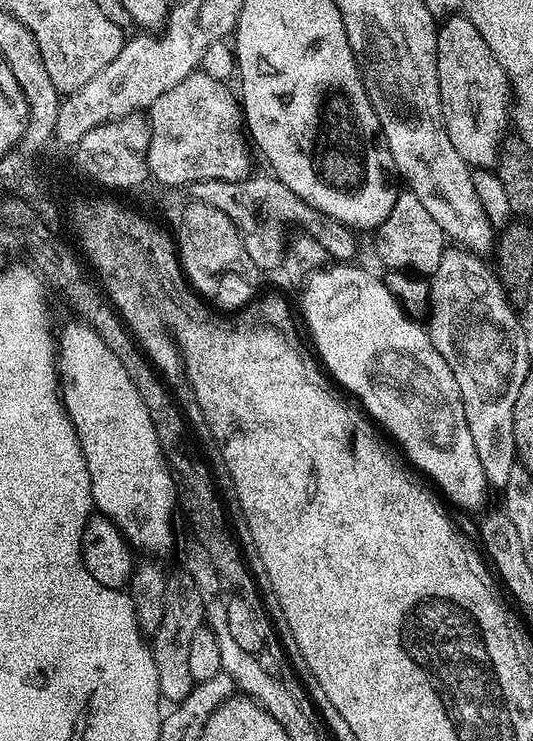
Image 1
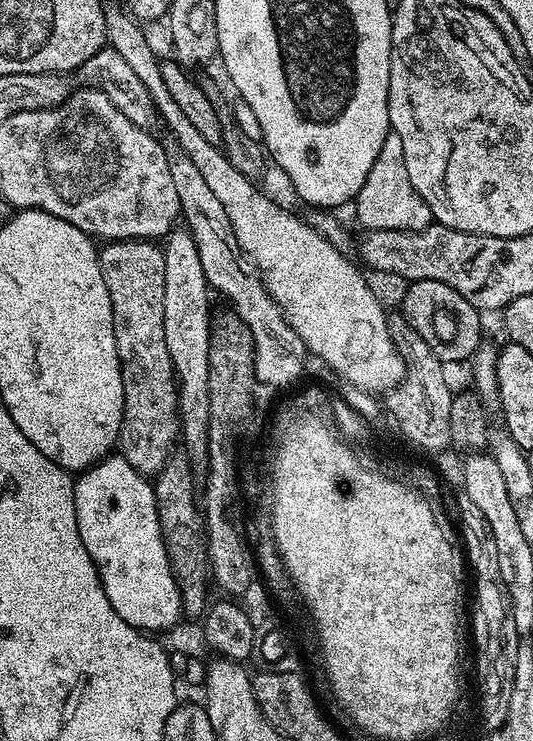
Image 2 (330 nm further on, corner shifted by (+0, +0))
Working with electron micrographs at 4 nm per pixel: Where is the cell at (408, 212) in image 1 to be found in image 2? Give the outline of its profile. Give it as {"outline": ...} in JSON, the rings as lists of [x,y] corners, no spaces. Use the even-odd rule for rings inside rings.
{"outline":[[[389,131],[386,142],[382,142],[382,150],[378,150],[378,158],[374,158],[374,166],[370,166],[370,174],[366,174],[362,190],[358,190],[354,207],[364,230],[417,232],[433,223],[430,206],[426,206],[422,194],[418,194],[410,182],[406,158],[402,158],[402,138],[398,138],[396,132]]]}

